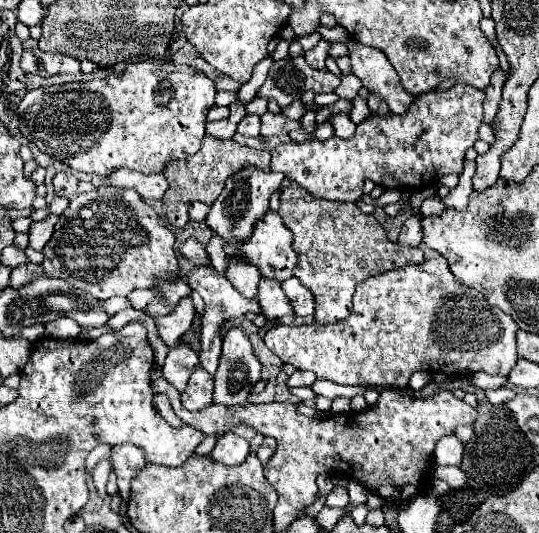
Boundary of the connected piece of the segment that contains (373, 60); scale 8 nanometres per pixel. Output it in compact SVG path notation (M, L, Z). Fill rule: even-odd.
M350 40L348 58L352 62L352 74L360 78L362 86L382 96L394 114L404 114L416 96L402 88L400 76L386 56L372 46L364 46L358 40Z

